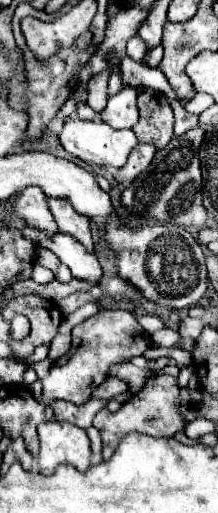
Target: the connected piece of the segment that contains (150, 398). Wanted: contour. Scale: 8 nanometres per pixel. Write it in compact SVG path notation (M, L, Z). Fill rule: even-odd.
M154 376L148 380L144 390L132 396L128 402L124 402L118 412L110 412L108 408L102 408L94 418L94 428L100 430L100 436L104 442L104 448L102 448L104 460L110 460L122 436L130 432L142 432L154 438L172 438L176 432L184 430L186 420L178 414L178 392L180 392L180 386L174 376Z

